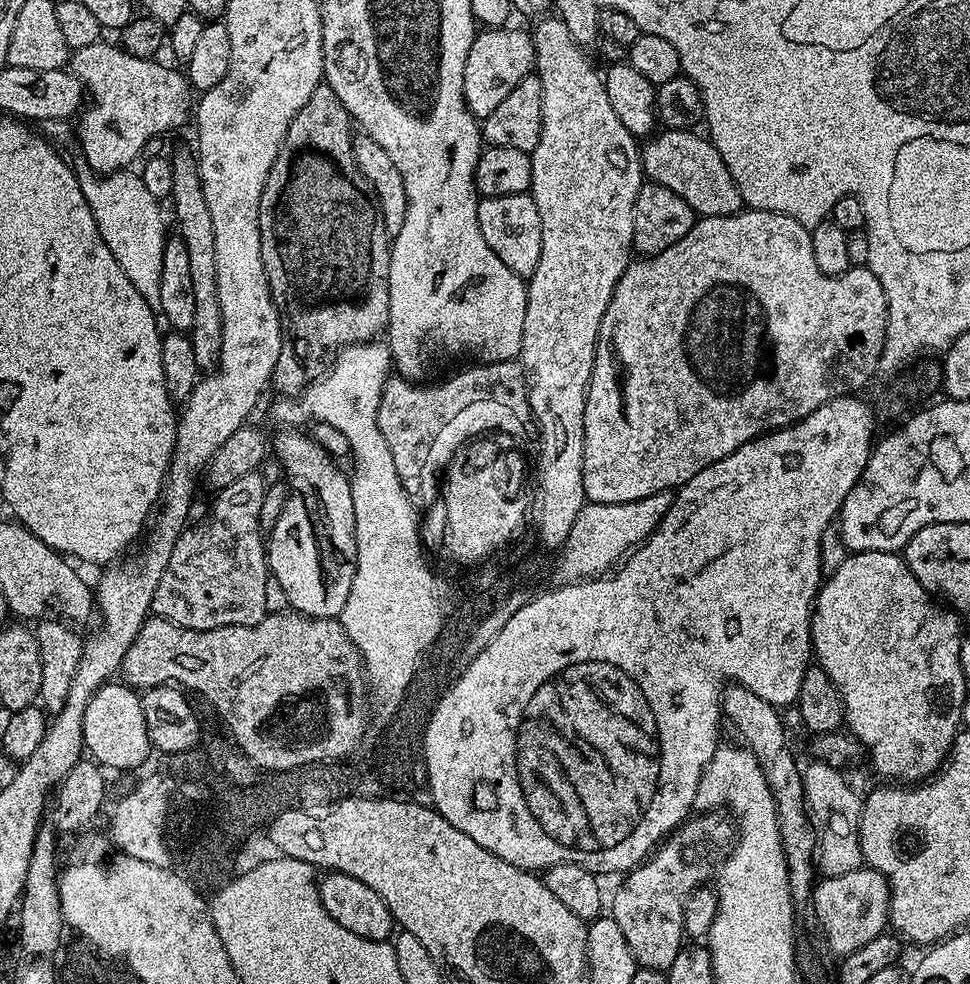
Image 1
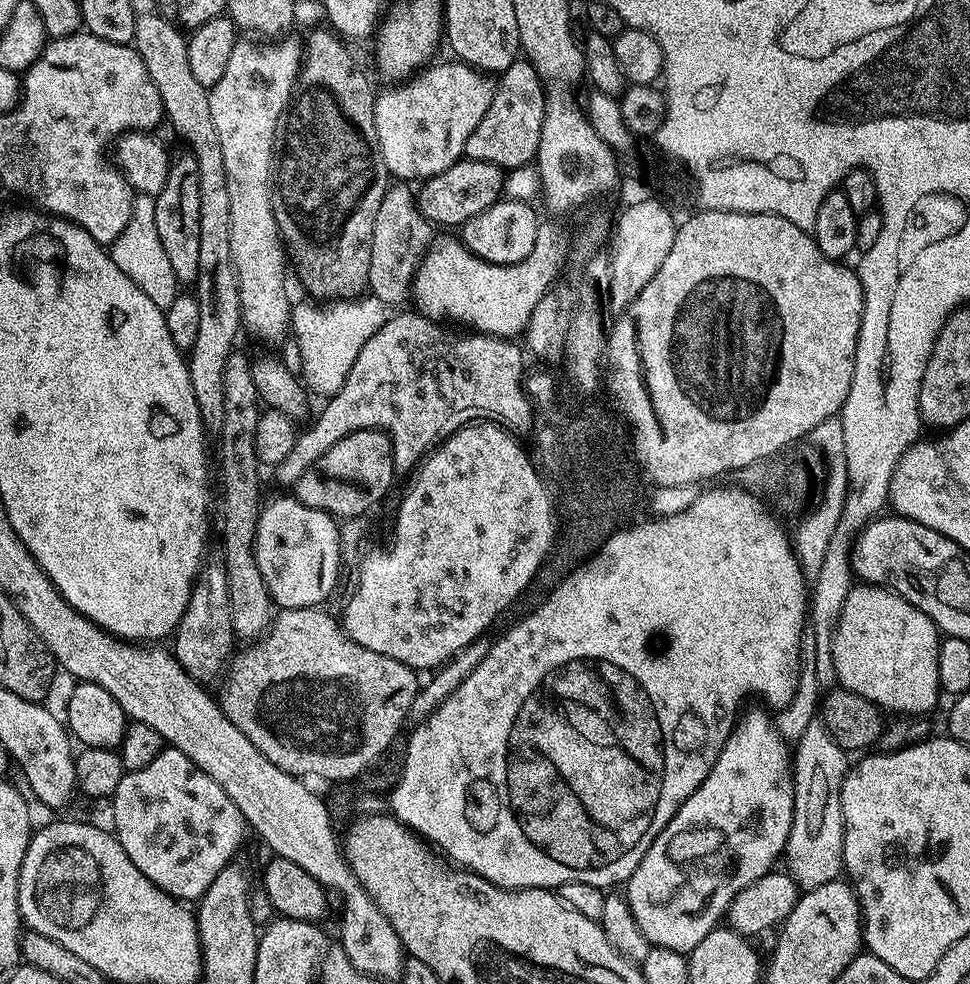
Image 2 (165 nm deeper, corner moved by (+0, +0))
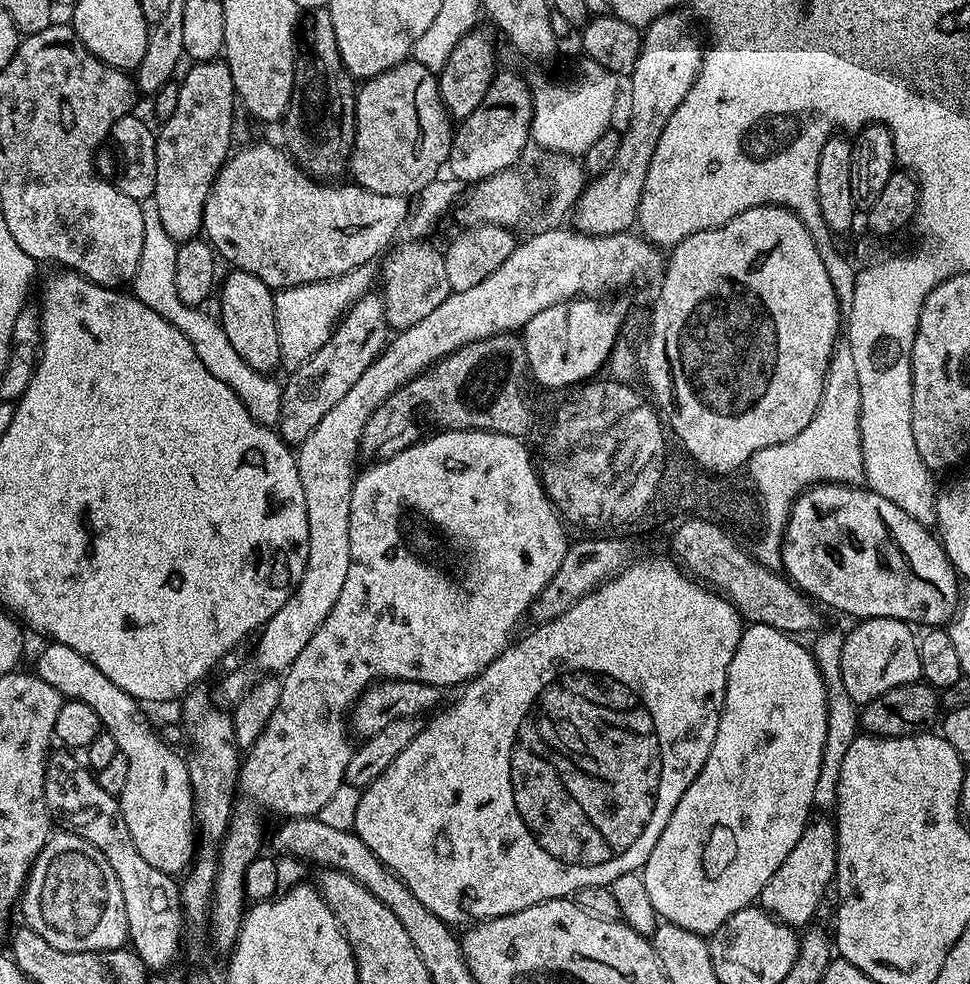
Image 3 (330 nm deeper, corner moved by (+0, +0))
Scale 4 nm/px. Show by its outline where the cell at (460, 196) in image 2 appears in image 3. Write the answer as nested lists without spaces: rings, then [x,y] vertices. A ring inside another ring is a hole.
[[[248,144],[245,148],[239,148],[237,147],[224,161],[223,166],[220,167],[220,172],[216,176],[216,181],[212,184],[212,189],[206,198],[206,206],[204,207],[204,227],[202,232],[208,243],[218,253],[221,261],[229,260],[233,269],[249,272],[258,278],[262,278],[262,282],[266,282],[268,288],[279,290],[293,288],[299,284],[318,282],[319,280],[332,280],[335,276],[346,274],[358,266],[373,263],[377,259],[375,256],[378,255],[377,257],[379,257],[397,239],[395,236],[399,237],[401,235],[404,220],[408,217],[410,211],[409,197],[374,194],[355,182],[347,182],[348,184],[340,184],[344,182],[321,182],[319,179],[309,176],[280,146],[275,148],[272,144]]]

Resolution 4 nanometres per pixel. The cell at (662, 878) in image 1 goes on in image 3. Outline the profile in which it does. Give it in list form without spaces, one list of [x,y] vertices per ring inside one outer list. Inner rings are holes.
[[[748,624],[740,633],[740,641],[734,650],[734,658],[730,662],[730,670],[726,678],[726,694],[722,714],[718,722],[718,734],[714,734],[714,746],[710,746],[710,754],[702,766],[702,770],[690,782],[686,794],[674,806],[670,814],[670,822],[666,822],[666,830],[654,842],[654,850],[650,850],[650,858],[644,864],[642,875],[646,882],[646,891],[650,893],[650,902],[654,906],[657,917],[661,921],[682,926],[694,934],[708,938],[713,932],[730,918],[730,914],[738,914],[738,910],[753,907],[762,894],[762,886],[770,882],[774,870],[786,862],[786,854],[798,846],[798,838],[802,838],[805,828],[810,823],[808,811],[814,808],[814,786],[818,786],[818,774],[822,770],[822,754],[826,746],[826,718],[828,717],[828,695],[822,682],[822,674],[814,662],[811,651],[799,644],[795,635],[774,630],[774,626]]]

